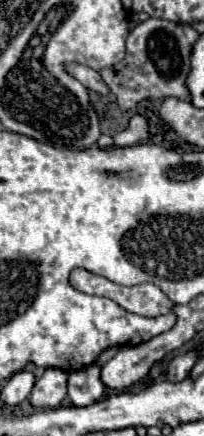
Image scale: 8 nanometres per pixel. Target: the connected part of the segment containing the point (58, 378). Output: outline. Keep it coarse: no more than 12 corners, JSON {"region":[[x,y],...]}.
{"region":[[47,368],[31,390],[33,408],[59,408],[67,374]]}

